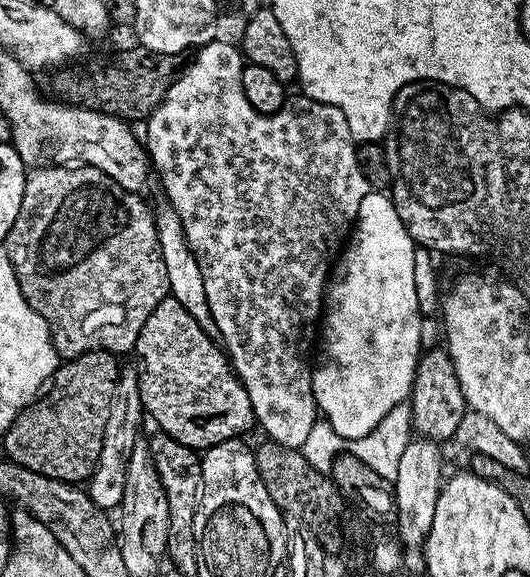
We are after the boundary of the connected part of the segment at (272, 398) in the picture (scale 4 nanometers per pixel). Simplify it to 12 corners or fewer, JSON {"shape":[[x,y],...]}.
{"shape":[[215,40],[144,149],[269,441],[368,185],[340,108]]}

